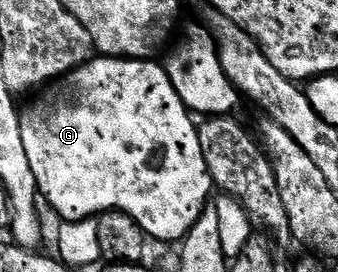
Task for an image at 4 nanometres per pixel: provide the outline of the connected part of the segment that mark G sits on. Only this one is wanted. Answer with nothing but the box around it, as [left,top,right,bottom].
[20,57,215,244]

